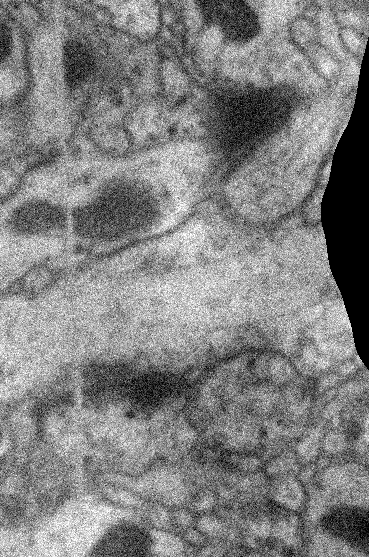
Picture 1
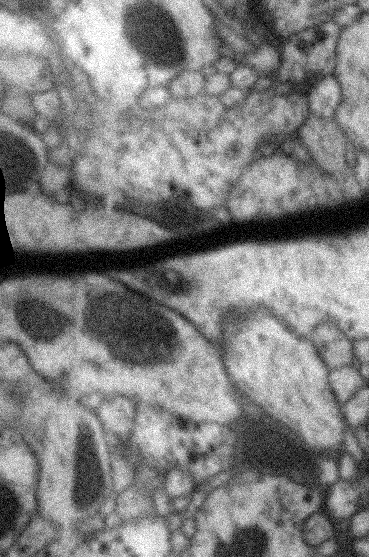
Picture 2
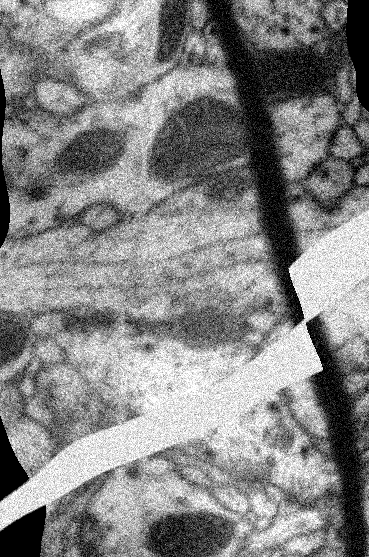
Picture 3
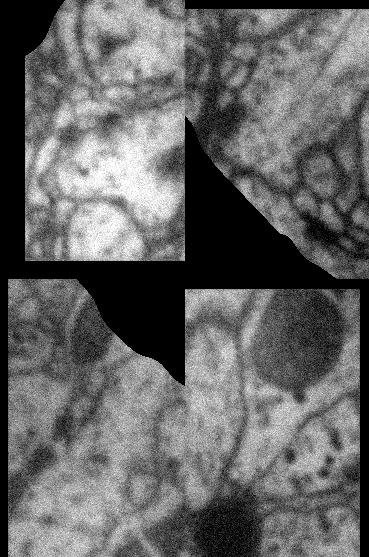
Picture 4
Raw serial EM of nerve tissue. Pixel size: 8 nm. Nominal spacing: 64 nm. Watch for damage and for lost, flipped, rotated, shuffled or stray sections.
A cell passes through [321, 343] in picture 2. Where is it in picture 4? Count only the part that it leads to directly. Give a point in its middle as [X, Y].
[319, 176]

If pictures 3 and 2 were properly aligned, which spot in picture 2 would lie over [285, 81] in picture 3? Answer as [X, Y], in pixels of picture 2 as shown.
[283, 443]

